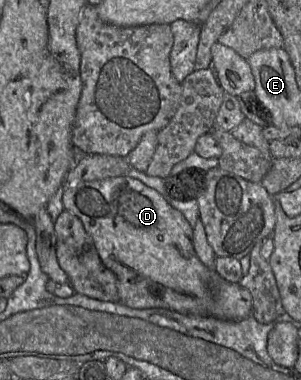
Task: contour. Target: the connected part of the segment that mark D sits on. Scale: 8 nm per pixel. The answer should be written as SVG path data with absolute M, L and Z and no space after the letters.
M128 174L96 181L66 184L64 209L76 215L91 236L103 264L117 278L119 301L132 309L164 308L182 314L241 321L251 315L253 298L238 283L224 280L213 268L206 267L193 246L193 227L183 214L172 207L156 190Z

